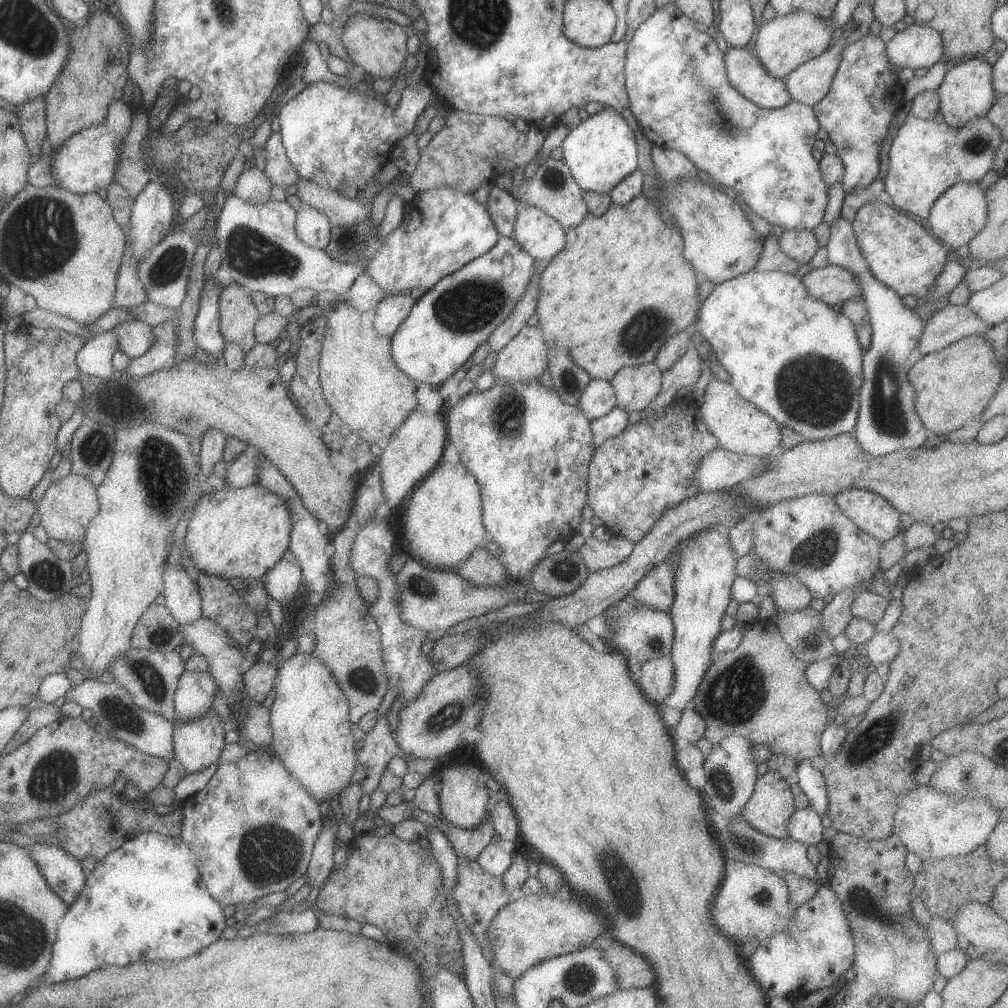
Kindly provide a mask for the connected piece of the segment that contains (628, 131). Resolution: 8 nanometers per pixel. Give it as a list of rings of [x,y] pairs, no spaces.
[[[612,107],[602,110],[572,128],[562,143],[565,163],[582,190],[610,193],[614,204],[626,206],[642,192],[644,173],[638,167],[638,144],[632,126],[620,111]]]

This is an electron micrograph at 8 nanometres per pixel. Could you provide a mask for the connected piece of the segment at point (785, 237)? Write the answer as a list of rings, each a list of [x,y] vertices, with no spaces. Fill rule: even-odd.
[[[787,230],[780,236],[779,245],[784,254],[806,268],[819,249],[814,230]]]

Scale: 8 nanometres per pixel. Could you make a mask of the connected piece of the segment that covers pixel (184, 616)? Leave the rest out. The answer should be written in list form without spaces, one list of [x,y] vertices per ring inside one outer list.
[[[180,564],[167,565],[162,593],[164,604],[180,625],[192,624],[203,617],[199,586]]]

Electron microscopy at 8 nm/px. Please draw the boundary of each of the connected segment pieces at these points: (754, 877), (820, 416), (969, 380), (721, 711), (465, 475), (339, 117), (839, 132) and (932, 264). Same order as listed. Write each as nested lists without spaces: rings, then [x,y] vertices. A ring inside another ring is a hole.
[[[735,863],[734,870],[724,878],[716,904],[712,906],[716,926],[742,944],[746,938],[766,940],[772,934],[782,932],[795,913],[795,909],[790,906],[790,892],[784,879],[773,870],[761,866]]]
[[[755,268],[736,278],[717,284],[713,291],[706,297],[697,319],[695,320],[695,329],[700,332],[700,336],[710,343],[714,355],[722,364],[724,370],[732,377],[732,386],[736,388],[738,394],[754,404],[756,408],[766,412],[776,420],[781,426],[790,427],[800,436],[804,436],[805,441],[819,441],[834,438],[841,434],[850,433],[857,425],[857,416],[860,408],[860,394],[862,394],[863,383],[863,356],[865,350],[862,348],[858,335],[854,332],[854,324],[847,316],[841,312],[836,312],[832,306],[824,304],[822,300],[812,298],[806,292],[806,286],[802,284],[799,276],[792,274],[782,274],[782,272],[758,272]]]
[[[972,334],[949,344],[940,352],[915,357],[908,380],[916,390],[916,414],[930,433],[939,437],[982,418],[992,396],[1002,382],[1002,368],[996,362],[996,352],[985,334]]]
[[[760,619],[750,626],[746,625],[738,648],[715,656],[694,696],[693,707],[706,723],[704,738],[714,745],[728,736],[742,736],[748,738],[750,744],[764,744],[773,755],[784,754],[797,763],[821,756],[821,736],[828,726],[831,709],[822,701],[820,692],[806,680],[807,665],[794,656],[792,648],[784,642],[781,630],[772,621]]]
[[[441,462],[434,468],[430,476],[426,476],[422,482],[412,492],[412,502],[406,510],[406,520],[404,520],[404,540],[410,548],[410,554],[414,559],[421,561],[428,570],[440,568],[440,570],[452,570],[470,558],[470,554],[482,545],[486,529],[483,522],[483,500],[481,488],[476,478],[468,472],[462,462],[450,464]]]
[[[422,80],[414,88],[404,89],[400,103],[393,109],[383,94],[373,88],[368,91],[369,87],[370,82],[368,86],[366,81],[350,82],[349,88],[318,81],[280,108],[280,136],[288,160],[301,177],[334,192],[344,186],[364,192],[371,186],[377,189],[377,195],[385,189],[378,185],[377,173],[390,161],[391,150],[398,141],[414,132],[420,113],[437,98]]]
[[[871,33],[850,42],[844,48],[840,66],[834,75],[830,92],[813,106],[820,126],[827,130],[837,154],[844,163],[842,184],[846,193],[854,188],[870,186],[880,170],[880,151],[897,110],[894,100],[902,96],[899,79],[892,74],[886,54],[887,46],[880,37]]]
[[[878,202],[861,206],[852,226],[872,274],[882,284],[892,288],[901,298],[910,295],[922,301],[928,296],[938,274],[949,261],[947,247],[935,240],[916,220],[910,219],[905,211]]]

